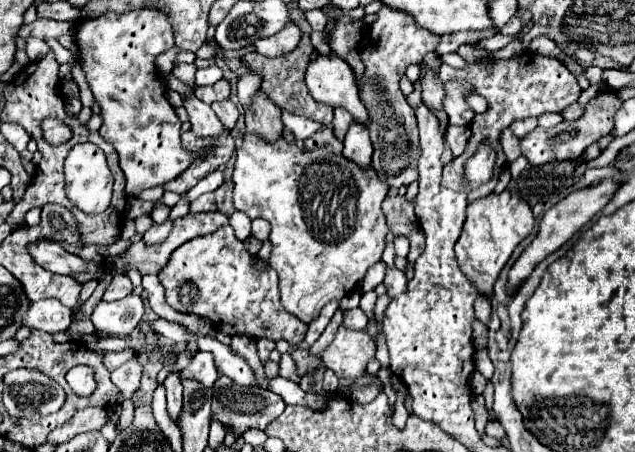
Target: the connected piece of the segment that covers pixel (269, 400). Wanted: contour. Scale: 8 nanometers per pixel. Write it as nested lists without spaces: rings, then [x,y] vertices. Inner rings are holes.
[[[219,377],[213,385],[213,417],[219,419],[223,425],[231,425],[237,435],[241,435],[249,427],[265,429],[281,413],[283,413],[283,399],[269,389],[243,387],[229,377]]]

